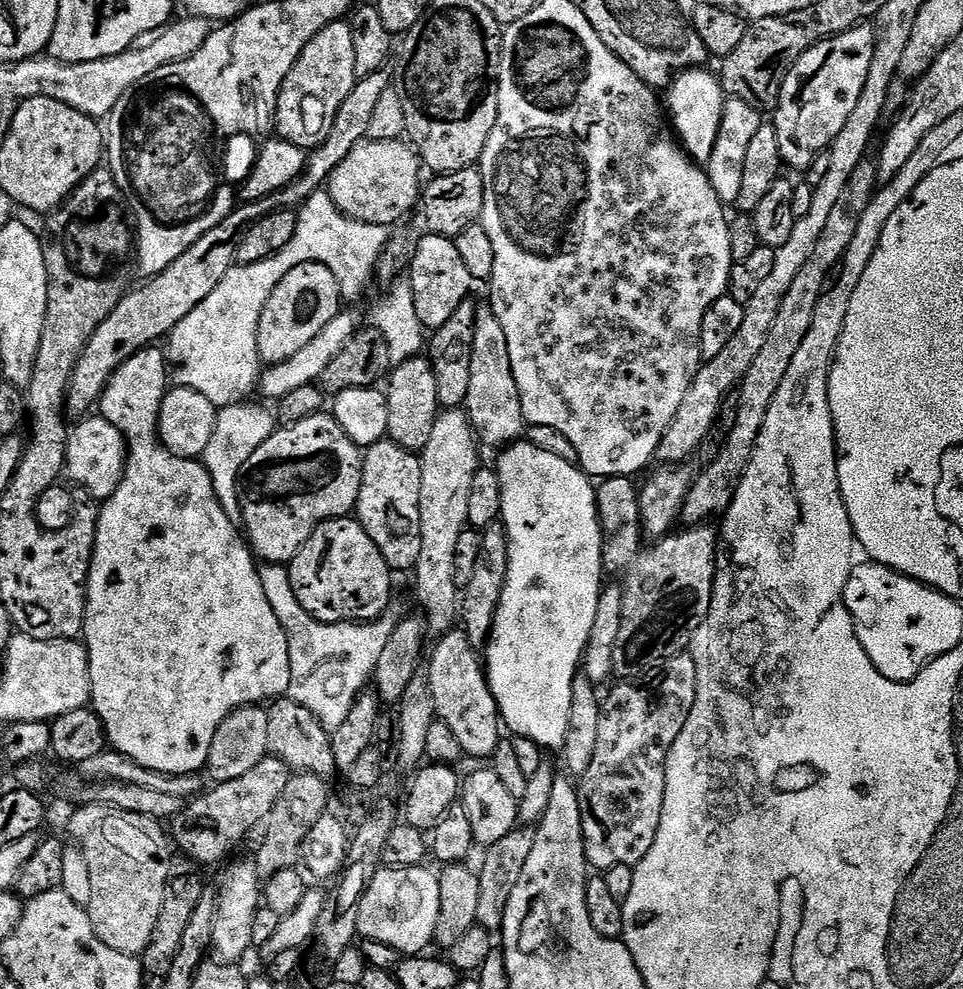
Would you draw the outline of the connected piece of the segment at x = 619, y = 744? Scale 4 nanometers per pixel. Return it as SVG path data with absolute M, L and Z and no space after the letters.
M690 654L672 656L655 669L654 674L647 677L648 684L644 682L620 682L616 689L604 696L600 706L600 721L598 722L598 740L594 749L593 760L586 772L579 777L578 791L580 794L580 809L582 810L582 834L584 835L584 853L589 865L596 870L607 870L614 866L635 866L650 854L650 846L654 846L654 838L658 834L658 826L662 818L664 805L664 791L666 790L666 770L664 763L668 760L668 749L674 746L678 734L682 734L682 726L686 726L686 718L690 718L690 710L694 706L694 698L698 690L698 670L694 666L694 658Z

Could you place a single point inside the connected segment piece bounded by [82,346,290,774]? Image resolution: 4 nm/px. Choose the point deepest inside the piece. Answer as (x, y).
(179, 633)

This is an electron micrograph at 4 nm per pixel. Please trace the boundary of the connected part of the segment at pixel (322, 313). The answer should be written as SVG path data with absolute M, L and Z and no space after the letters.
M326 264L294 266L294 270L290 270L290 274L286 274L286 278L282 278L282 282L278 282L274 294L270 294L270 298L262 310L262 318L258 322L258 350L261 361L265 365L270 365L286 362L286 358L294 358L294 354L298 354L298 350L302 350L302 346L309 344L322 331L322 326L326 326L326 322L333 320L341 310L340 287Z

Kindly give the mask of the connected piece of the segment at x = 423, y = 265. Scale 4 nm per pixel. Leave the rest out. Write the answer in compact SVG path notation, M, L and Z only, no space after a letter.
M424 234L416 244L416 253L413 256L411 253L410 266L411 262L414 310L418 310L418 318L424 323L425 329L435 330L445 324L464 300L469 299L471 292L468 291L474 287L472 275L458 254L455 239L446 236Z

